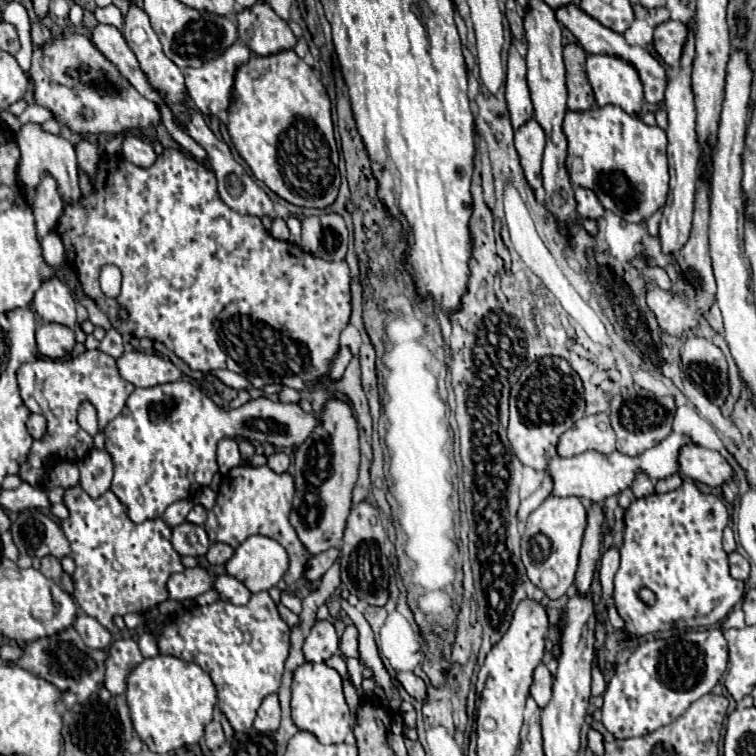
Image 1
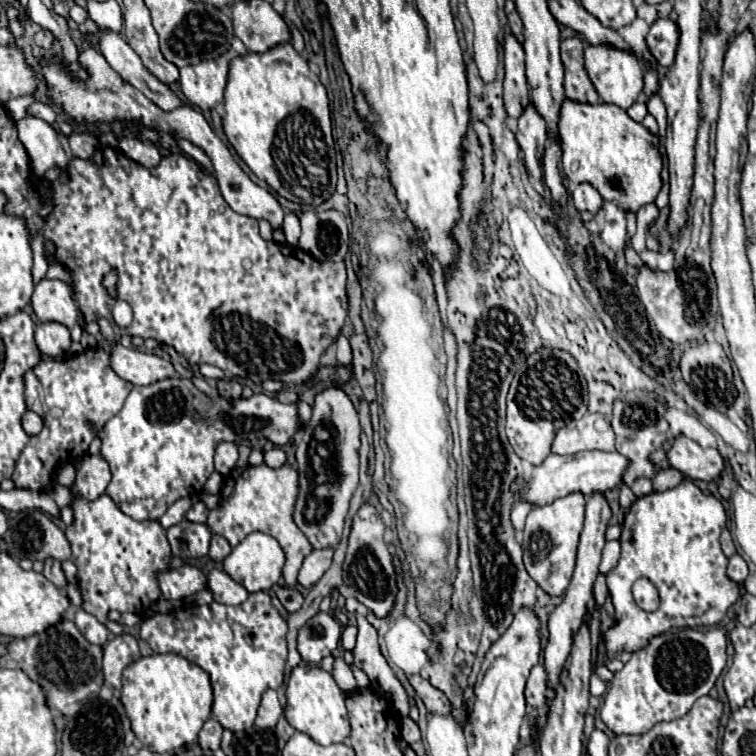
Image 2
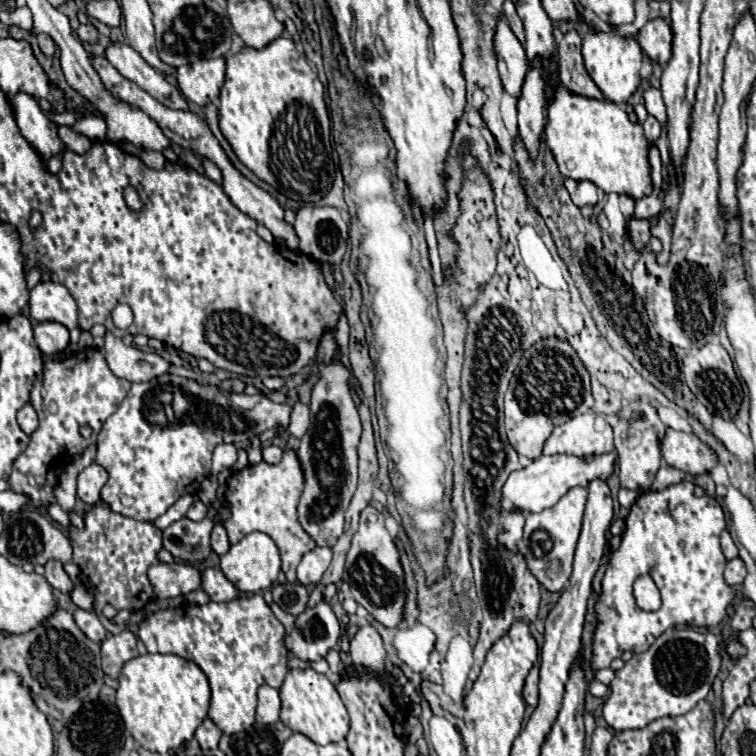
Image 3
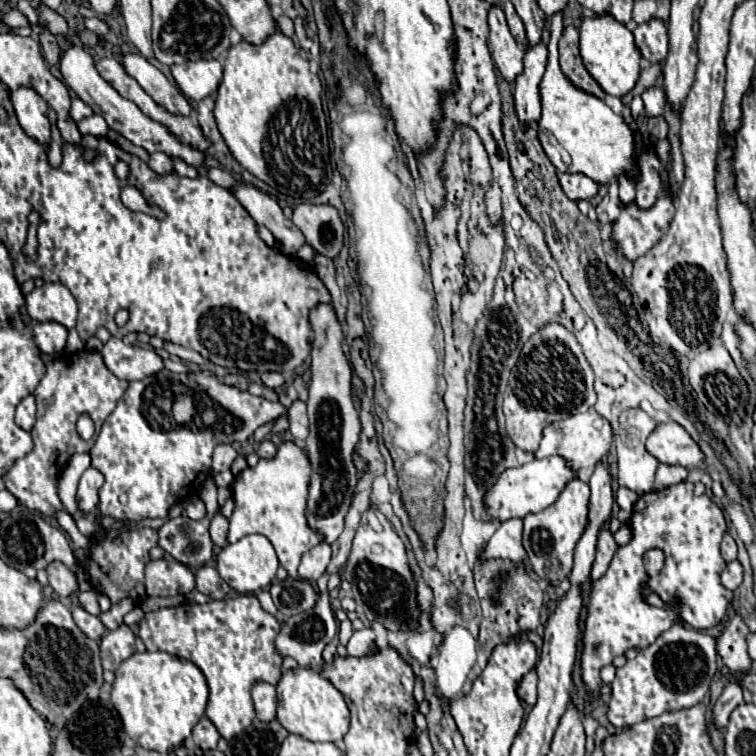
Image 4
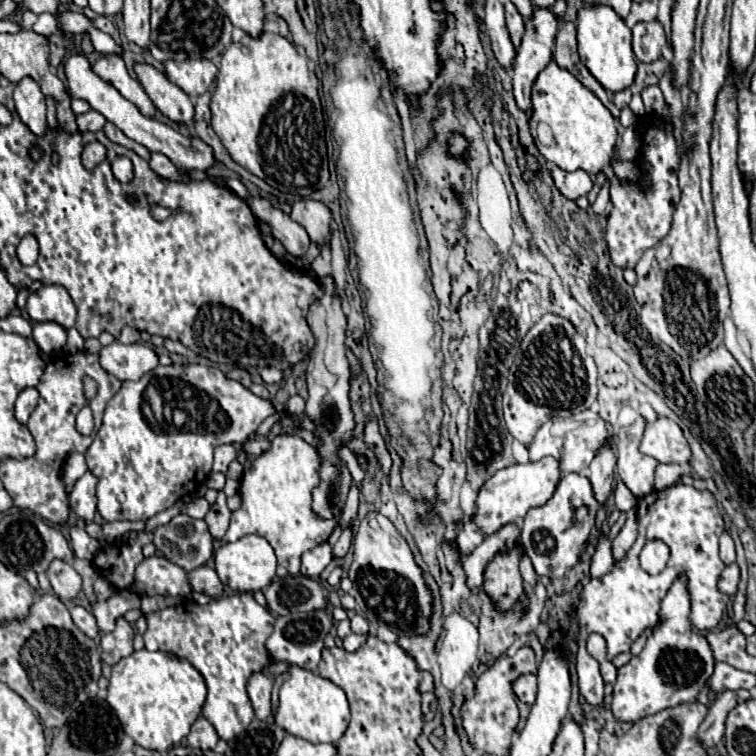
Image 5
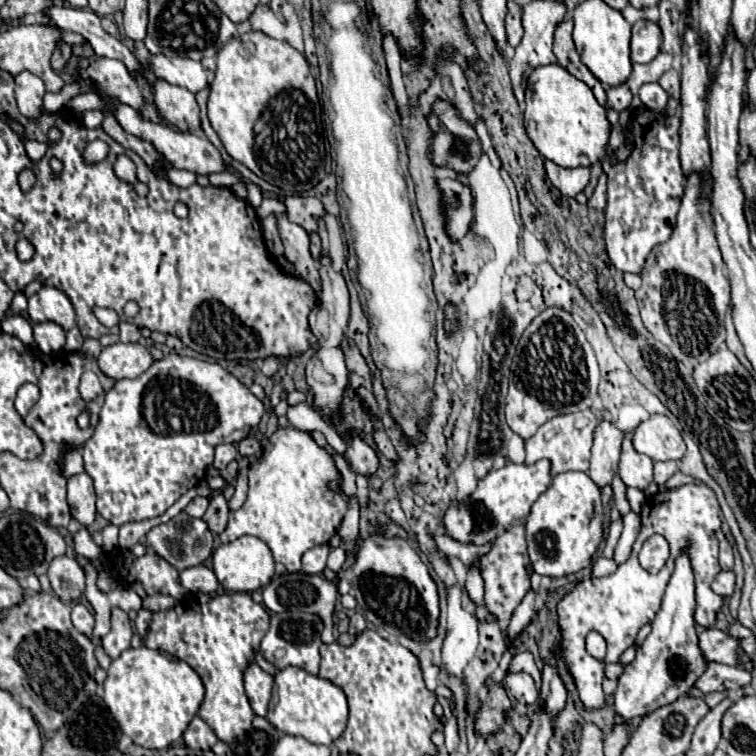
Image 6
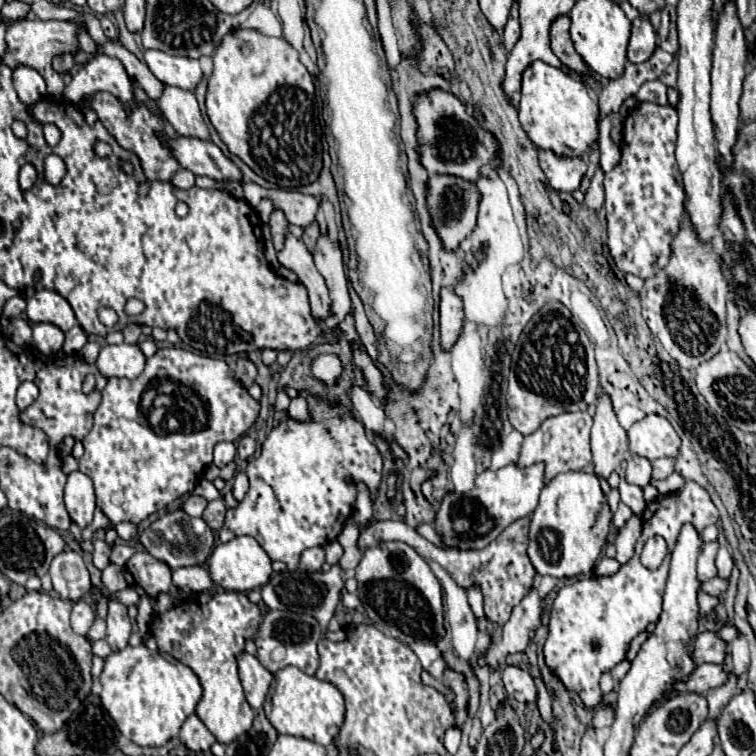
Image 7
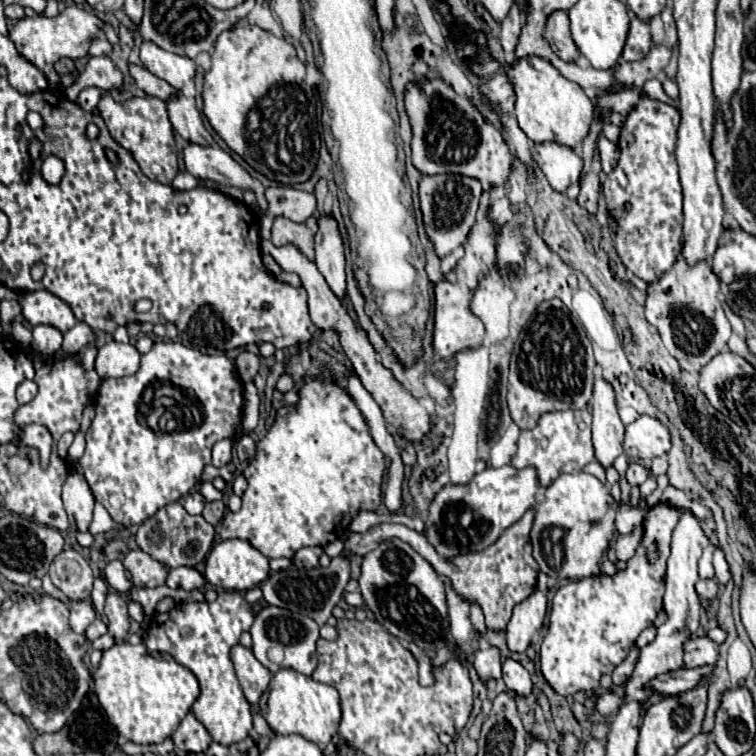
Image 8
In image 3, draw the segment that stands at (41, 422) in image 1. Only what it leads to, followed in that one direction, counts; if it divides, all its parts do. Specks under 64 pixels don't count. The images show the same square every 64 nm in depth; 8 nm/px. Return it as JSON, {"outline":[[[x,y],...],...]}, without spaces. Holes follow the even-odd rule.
{"outline":[[[26,404],[20,412],[18,412],[18,424],[20,428],[26,432],[26,434],[32,434],[36,428],[38,428],[38,416],[36,416],[36,410]]]}

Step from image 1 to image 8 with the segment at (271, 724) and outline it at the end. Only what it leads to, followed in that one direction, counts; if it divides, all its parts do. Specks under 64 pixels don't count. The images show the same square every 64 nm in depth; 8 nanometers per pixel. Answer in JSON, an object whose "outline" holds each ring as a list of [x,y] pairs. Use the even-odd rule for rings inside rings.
{"outline":[[[236,644],[232,650],[230,650],[230,658],[234,662],[234,668],[236,668],[236,676],[240,680],[240,686],[244,690],[244,696],[246,700],[258,708],[258,702],[262,698],[262,694],[266,692],[270,680],[272,680],[272,674],[254,658],[252,650]]]}

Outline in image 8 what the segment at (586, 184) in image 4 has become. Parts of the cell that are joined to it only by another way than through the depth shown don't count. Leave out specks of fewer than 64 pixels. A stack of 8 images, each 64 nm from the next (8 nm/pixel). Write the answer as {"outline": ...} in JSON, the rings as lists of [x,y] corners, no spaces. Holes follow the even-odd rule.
{"outline":[[[544,142],[536,144],[532,156],[556,192],[566,192],[568,186],[580,182],[584,162],[574,150],[554,142]]]}

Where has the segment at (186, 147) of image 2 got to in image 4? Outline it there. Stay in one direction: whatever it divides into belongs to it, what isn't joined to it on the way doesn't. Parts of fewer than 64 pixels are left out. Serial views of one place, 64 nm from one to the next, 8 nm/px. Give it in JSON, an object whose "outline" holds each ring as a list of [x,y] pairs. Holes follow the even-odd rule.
{"outline":[[[210,168],[208,170],[208,178],[215,184],[230,189],[236,184],[235,178],[229,172],[220,168]]]}

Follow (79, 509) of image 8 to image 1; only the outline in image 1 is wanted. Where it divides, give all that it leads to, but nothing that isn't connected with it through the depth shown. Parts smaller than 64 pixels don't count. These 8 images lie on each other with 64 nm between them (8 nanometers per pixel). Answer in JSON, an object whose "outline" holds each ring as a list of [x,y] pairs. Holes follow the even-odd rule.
{"outline":[[[90,450],[80,462],[80,486],[92,496],[102,496],[112,482],[114,464],[106,450]]]}

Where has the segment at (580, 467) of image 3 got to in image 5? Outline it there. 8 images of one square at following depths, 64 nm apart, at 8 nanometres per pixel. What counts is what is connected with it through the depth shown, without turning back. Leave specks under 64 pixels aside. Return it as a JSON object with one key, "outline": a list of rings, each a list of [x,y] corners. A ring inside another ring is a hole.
{"outline":[[[552,456],[542,458],[538,462],[528,464],[514,464],[508,468],[498,470],[480,490],[476,498],[478,512],[474,516],[474,522],[484,528],[488,534],[496,532],[508,522],[514,522],[518,518],[524,518],[530,508],[538,508],[538,504],[546,504],[550,496],[554,496],[554,488],[560,484],[562,470],[558,468],[558,460]]]}

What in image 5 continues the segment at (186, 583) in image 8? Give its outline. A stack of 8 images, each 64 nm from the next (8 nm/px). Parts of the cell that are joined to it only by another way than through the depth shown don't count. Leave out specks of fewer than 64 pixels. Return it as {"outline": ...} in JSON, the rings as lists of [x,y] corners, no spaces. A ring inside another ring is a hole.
{"outline":[[[202,566],[202,568],[188,572],[188,578],[190,578],[192,590],[196,590],[196,592],[204,592],[212,598],[218,598],[224,592],[224,584],[220,582],[216,570],[210,566]]]}

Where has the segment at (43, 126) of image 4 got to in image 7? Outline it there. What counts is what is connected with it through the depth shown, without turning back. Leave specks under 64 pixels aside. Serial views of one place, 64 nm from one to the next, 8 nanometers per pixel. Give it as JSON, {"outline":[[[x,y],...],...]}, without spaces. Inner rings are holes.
{"outline":[[[20,66],[12,74],[14,74],[14,90],[22,100],[22,104],[26,104],[26,108],[32,108],[38,100],[46,96],[44,78],[36,70]]]}

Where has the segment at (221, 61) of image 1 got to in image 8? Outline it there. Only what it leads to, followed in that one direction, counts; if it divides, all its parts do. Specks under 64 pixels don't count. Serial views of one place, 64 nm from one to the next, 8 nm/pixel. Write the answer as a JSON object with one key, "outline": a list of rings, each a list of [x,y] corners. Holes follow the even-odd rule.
{"outline":[[[142,42],[140,60],[154,76],[166,80],[176,90],[182,90],[186,82],[192,82],[198,68],[192,58],[166,52],[152,42]]]}

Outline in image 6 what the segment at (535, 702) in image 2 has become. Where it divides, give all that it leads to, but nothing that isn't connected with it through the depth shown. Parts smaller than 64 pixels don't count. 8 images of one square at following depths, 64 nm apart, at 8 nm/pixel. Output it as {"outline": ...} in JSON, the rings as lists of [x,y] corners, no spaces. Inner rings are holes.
{"outline":[[[516,672],[516,674],[506,674],[506,688],[514,694],[514,698],[522,704],[534,704],[538,698],[538,688],[536,682],[532,680],[530,674],[526,672]]]}

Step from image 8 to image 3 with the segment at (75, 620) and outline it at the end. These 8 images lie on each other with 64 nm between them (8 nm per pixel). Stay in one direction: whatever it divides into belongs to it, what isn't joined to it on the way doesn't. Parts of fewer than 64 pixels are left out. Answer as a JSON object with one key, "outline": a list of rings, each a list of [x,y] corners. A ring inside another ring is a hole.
{"outline":[[[76,608],[76,612],[74,612],[74,620],[76,620],[76,624],[78,624],[78,628],[92,640],[92,642],[102,642],[102,640],[106,640],[106,628],[102,626],[102,622],[98,620],[98,616],[96,614],[92,614],[92,612],[88,612],[88,610],[82,610],[82,608]]]}

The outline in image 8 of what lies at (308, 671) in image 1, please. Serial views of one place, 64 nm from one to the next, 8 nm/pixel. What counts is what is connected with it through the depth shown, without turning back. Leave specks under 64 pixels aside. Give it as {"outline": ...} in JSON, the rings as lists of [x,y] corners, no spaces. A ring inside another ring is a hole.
{"outline":[[[282,668],[272,676],[270,692],[266,691],[263,694],[259,708],[261,712],[264,712],[268,726],[276,734],[298,734],[322,748],[332,740],[342,718],[338,690],[328,684],[316,682],[310,676],[294,672],[294,668]],[[267,699],[268,710],[266,710]]]}

